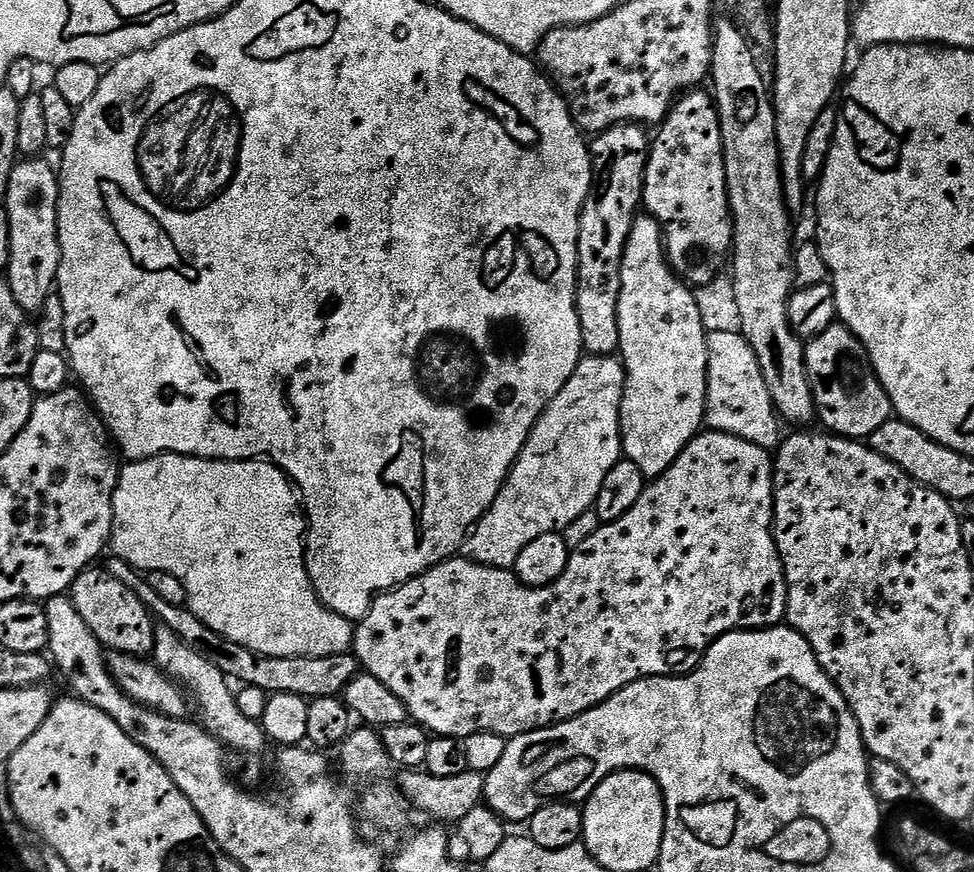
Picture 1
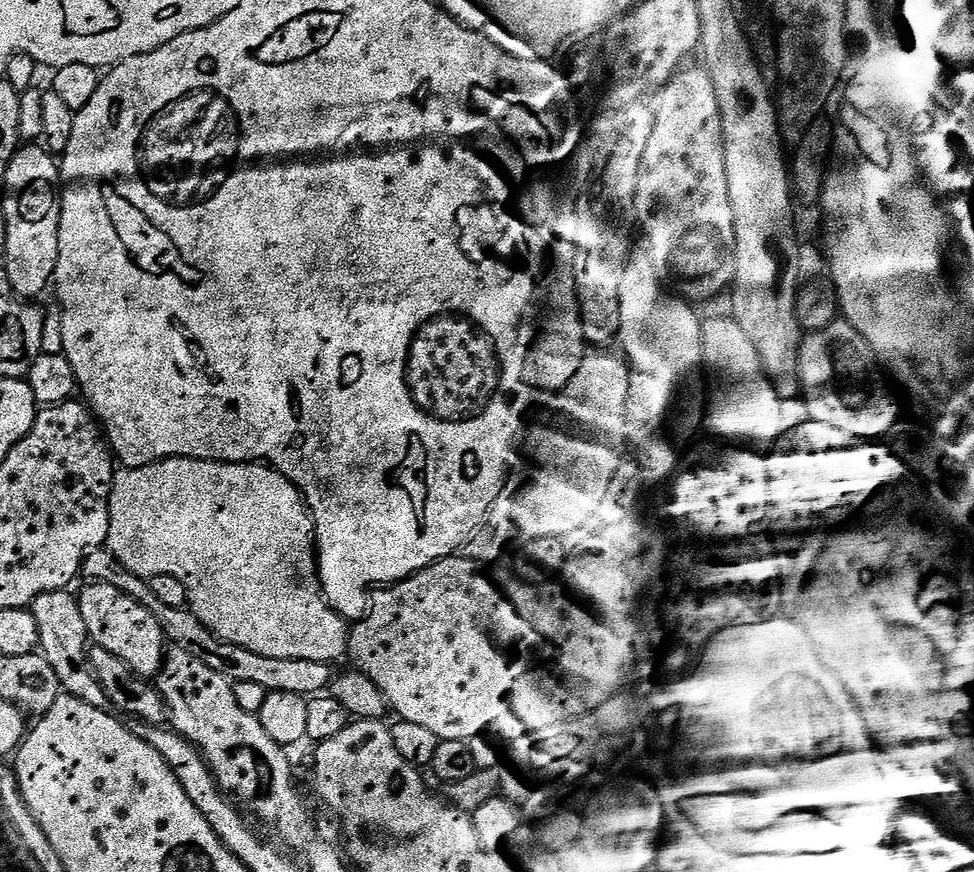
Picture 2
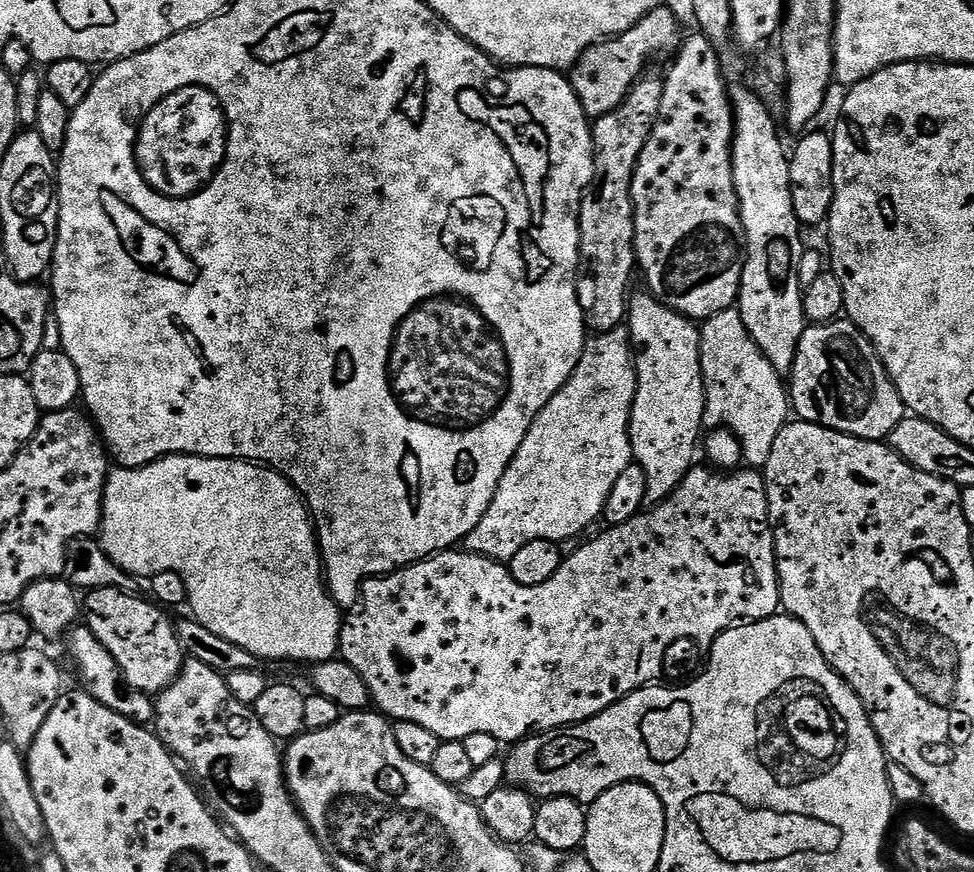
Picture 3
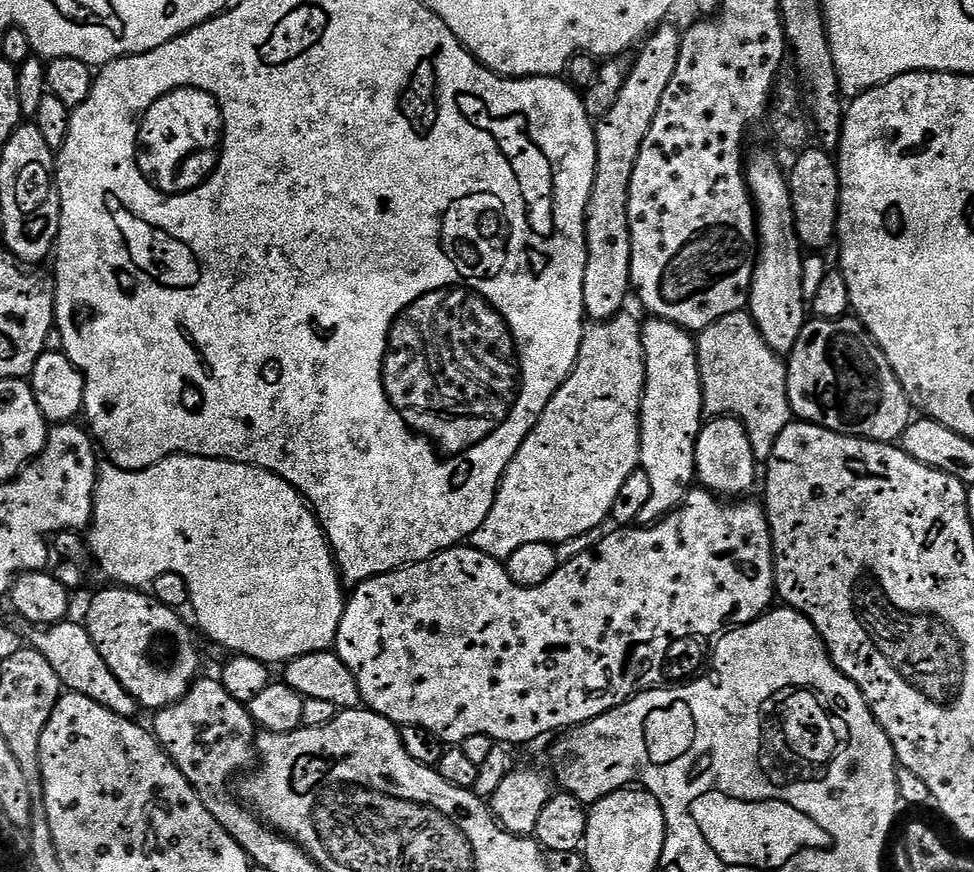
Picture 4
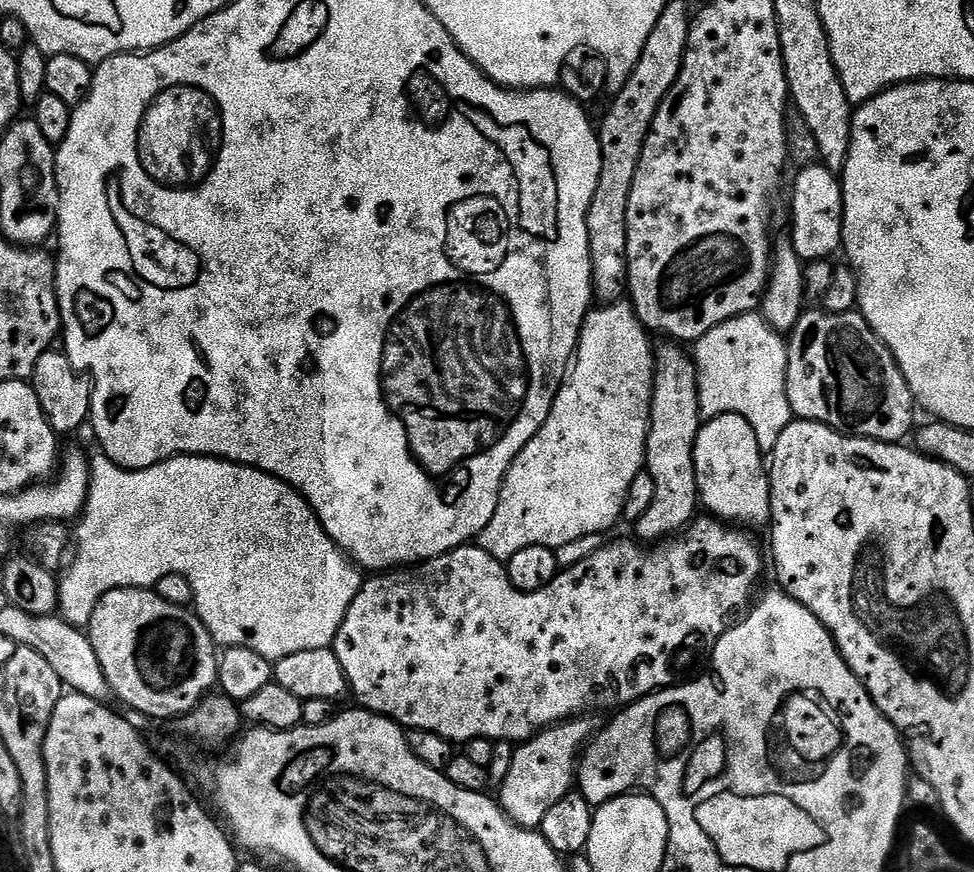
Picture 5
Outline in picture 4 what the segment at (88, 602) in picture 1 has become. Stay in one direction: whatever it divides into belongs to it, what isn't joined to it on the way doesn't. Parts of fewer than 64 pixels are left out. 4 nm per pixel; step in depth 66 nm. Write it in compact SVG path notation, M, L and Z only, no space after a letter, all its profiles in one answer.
M132 586L108 587L112 588L102 589L88 604L86 627L98 654L106 658L114 678L126 686L141 709L159 710L177 704L201 675L197 633L188 629L177 609L158 602L147 591Z

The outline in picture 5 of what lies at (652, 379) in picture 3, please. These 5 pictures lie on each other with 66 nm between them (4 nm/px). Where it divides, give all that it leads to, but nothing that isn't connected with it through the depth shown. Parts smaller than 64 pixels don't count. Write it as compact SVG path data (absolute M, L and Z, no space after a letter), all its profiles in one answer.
M664 342L655 349L656 377L646 449L646 470L654 478L654 502L650 502L650 510L642 518L634 521L635 539L640 542L667 541L683 532L698 516L700 491L694 470L694 446L702 417L696 366L693 357L680 348L683 347L679 343Z

